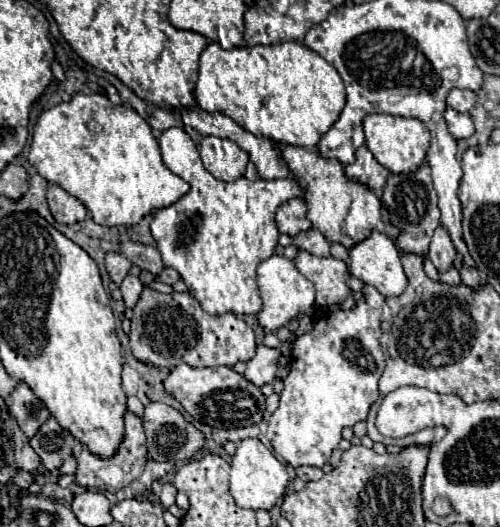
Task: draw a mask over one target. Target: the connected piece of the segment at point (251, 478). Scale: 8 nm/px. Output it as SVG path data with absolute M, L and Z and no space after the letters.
M243 439L237 445L237 451L231 459L231 475L229 487L235 503L245 509L271 509L285 493L289 485L289 475L283 463L275 459L275 455L259 441L259 439Z

